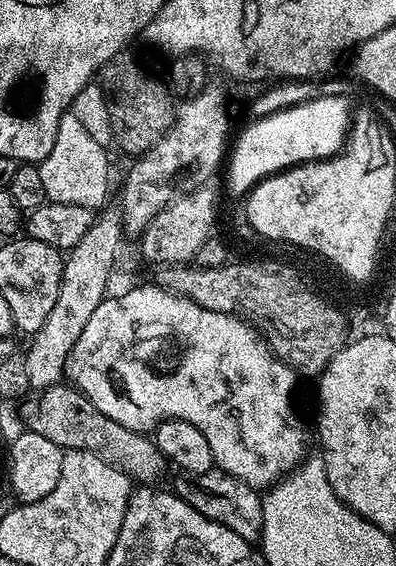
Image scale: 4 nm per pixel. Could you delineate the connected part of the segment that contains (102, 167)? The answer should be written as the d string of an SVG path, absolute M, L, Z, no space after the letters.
M71 112L64 114L59 122L54 147L49 150L45 158L41 159L38 166L45 197L52 202L91 210L103 207L110 178L108 156L103 146L104 144L92 136Z

